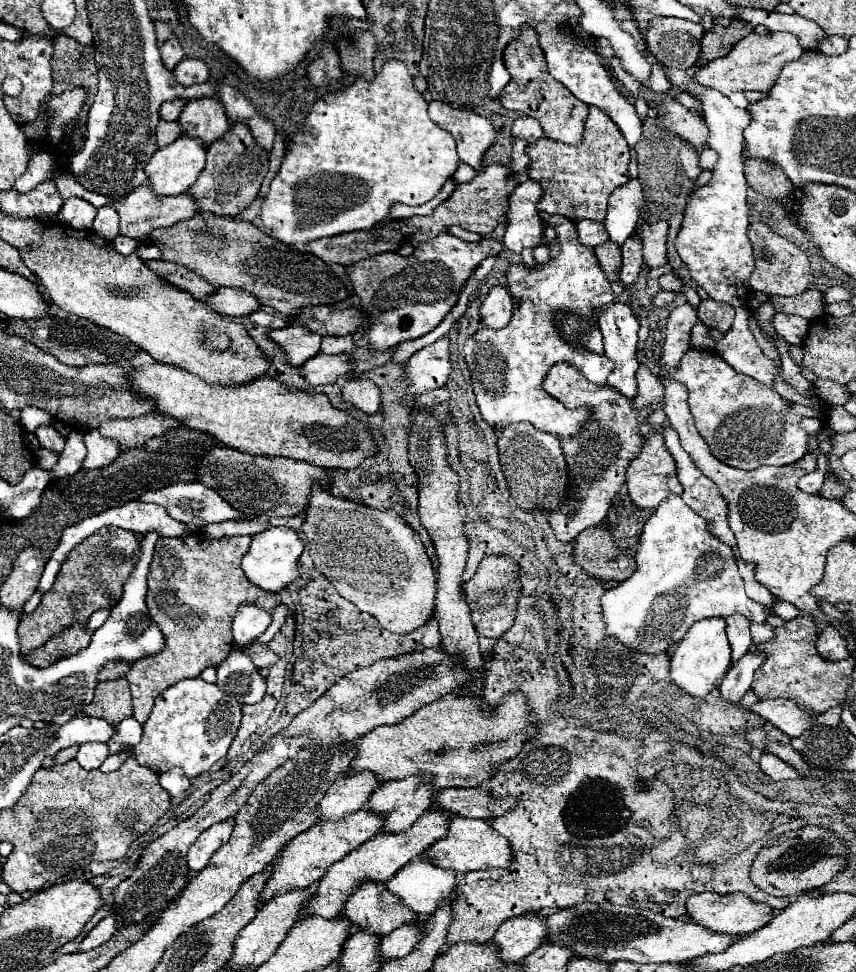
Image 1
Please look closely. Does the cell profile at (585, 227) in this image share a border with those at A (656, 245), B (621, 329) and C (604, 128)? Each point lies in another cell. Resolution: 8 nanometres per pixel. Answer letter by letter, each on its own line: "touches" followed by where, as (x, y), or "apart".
A: apart
B: apart
C: touches (590, 219)

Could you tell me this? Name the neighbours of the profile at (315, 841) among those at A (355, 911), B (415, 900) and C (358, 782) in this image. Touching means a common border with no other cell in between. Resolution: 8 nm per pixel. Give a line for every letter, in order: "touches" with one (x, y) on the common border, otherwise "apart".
A: apart
B: apart
C: touches (344, 816)

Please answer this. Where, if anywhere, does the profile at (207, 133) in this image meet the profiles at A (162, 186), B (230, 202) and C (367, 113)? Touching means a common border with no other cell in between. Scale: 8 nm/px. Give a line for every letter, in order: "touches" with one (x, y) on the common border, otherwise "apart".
A: touches (196, 137)
B: touches (221, 135)
C: apart

